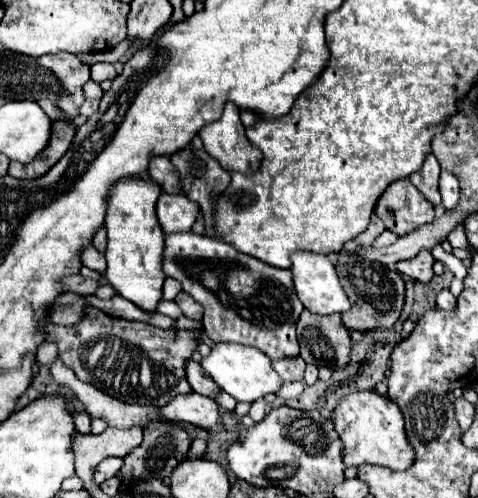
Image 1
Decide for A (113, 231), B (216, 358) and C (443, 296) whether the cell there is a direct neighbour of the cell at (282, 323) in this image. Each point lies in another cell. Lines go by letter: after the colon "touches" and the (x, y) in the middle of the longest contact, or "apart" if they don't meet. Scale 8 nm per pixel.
A: touches (162, 257)
B: touches (247, 345)
C: apart

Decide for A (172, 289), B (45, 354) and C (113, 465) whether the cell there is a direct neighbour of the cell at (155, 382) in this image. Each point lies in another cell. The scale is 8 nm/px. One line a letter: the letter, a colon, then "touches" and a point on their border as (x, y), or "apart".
A: apart
B: touches (55, 345)
C: apart

